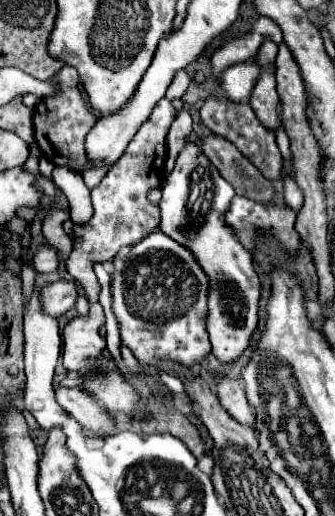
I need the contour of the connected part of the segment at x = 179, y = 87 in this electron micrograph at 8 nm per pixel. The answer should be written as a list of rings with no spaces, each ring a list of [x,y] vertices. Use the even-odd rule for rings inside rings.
[[[185,70],[177,71],[171,85],[169,85],[166,91],[166,97],[170,100],[182,98],[190,83],[191,80]]]

